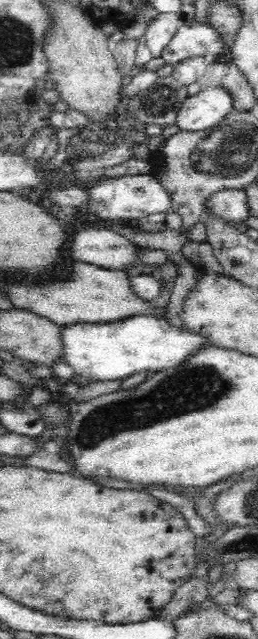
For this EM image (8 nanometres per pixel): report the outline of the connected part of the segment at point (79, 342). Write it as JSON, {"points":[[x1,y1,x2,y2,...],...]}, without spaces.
{"points":[[136,315,124,320,100,324,76,323,60,326,66,362,76,374,93,381,122,379,133,373,160,371,178,368,202,347,208,345,207,338,194,331,172,326,164,317]]}

